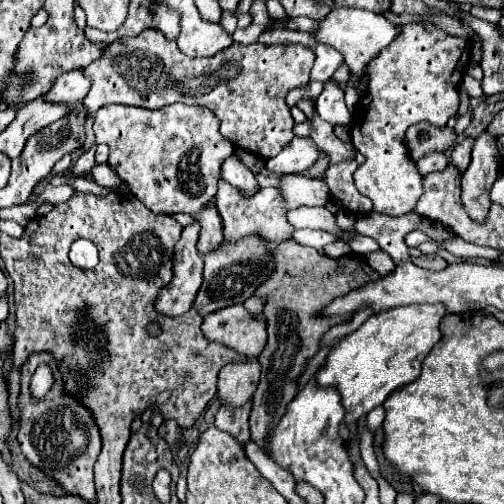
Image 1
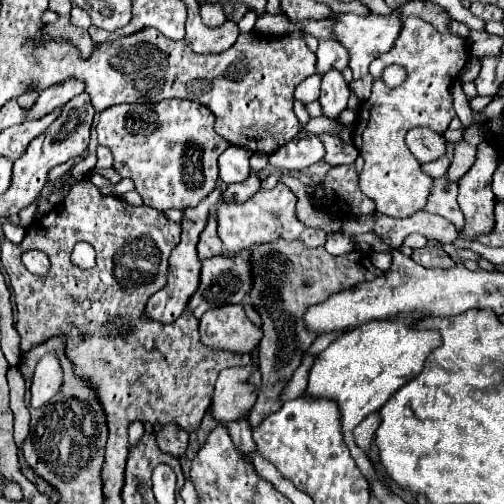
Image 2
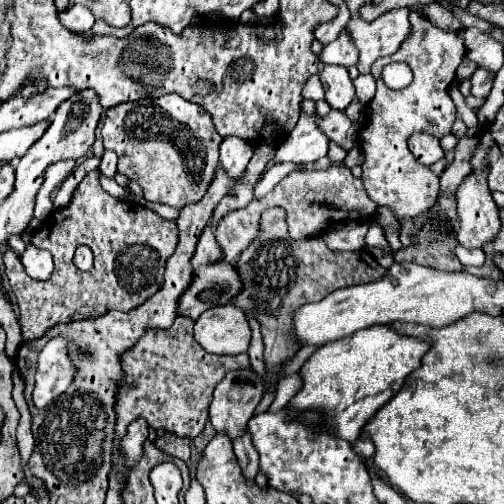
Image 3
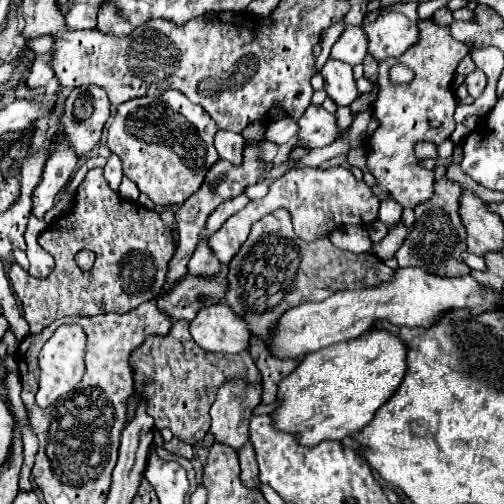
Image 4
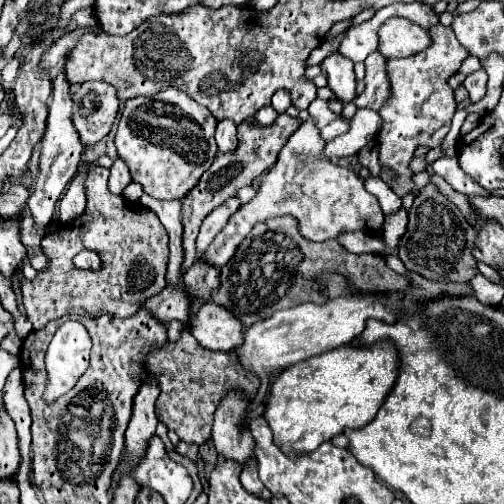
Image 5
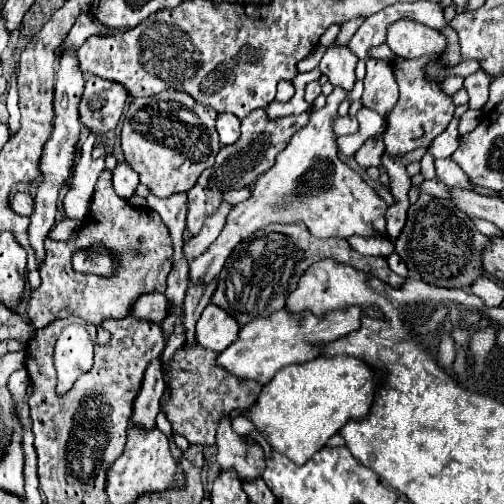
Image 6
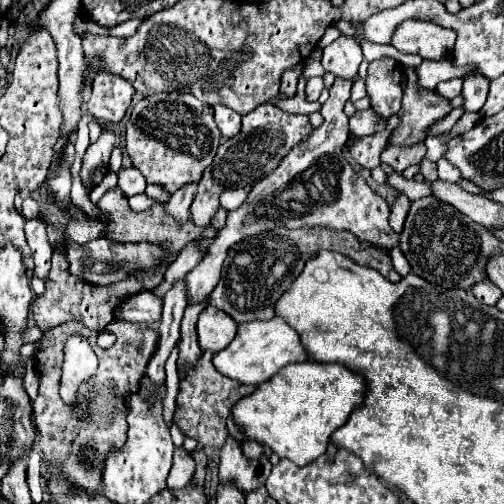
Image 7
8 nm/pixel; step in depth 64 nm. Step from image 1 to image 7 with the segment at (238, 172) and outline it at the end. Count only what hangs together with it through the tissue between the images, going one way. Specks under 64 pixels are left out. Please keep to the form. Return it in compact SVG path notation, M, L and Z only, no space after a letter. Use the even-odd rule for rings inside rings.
M214 106L214 118L216 118L216 124L218 124L224 138L238 134L240 118L242 118L238 112L230 110L228 106Z

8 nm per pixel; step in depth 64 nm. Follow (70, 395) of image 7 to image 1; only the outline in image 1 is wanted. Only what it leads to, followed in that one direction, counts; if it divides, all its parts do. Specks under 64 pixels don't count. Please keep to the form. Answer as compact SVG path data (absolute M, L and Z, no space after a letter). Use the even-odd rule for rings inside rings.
M40 364L30 380L30 392L32 392L32 398L38 402L44 398L44 394L48 394L54 386L54 374L52 374L52 368L48 364Z

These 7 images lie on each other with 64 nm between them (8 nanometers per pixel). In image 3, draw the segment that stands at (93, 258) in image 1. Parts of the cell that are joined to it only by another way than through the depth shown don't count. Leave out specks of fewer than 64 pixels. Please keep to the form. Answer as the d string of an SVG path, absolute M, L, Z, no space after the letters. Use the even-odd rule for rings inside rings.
M82 246L80 250L76 250L74 254L74 264L80 270L90 270L92 268L92 250L88 246Z

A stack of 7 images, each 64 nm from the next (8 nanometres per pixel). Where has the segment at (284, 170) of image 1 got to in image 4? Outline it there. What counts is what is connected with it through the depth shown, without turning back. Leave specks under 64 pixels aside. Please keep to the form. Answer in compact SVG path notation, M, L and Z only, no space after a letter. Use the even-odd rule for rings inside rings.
M310 104L302 114L300 130L296 134L296 146L316 150L338 138L340 128L336 124L336 116L326 112L320 104Z

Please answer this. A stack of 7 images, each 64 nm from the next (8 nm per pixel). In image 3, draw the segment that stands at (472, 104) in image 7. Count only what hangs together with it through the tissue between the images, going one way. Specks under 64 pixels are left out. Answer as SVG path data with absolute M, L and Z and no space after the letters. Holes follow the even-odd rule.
M476 68L476 72L470 78L470 82L472 82L472 90L470 92L472 92L472 96L486 98L488 92L490 92L490 88L492 88L492 80L494 80L492 74L488 74L482 68Z

